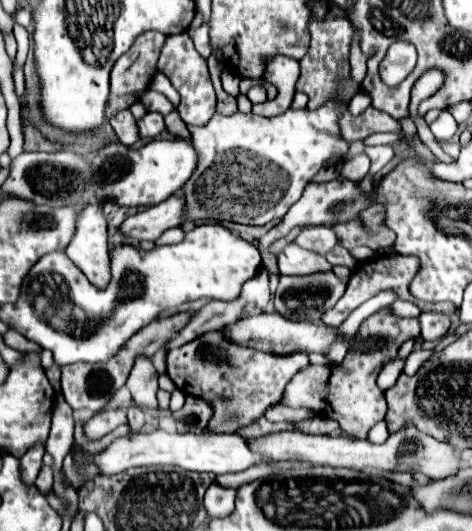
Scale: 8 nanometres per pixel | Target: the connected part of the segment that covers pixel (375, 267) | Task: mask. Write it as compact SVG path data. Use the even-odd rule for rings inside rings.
M376 255L374 259L370 259L370 261L362 261L362 263L358 263L358 267L352 271L352 277L350 277L350 281L348 281L348 287L346 287L346 291L344 291L344 295L340 297L340 301L330 309L330 311L326 311L324 315L322 315L322 323L326 323L326 325L330 325L330 327L338 327L356 307L360 307L364 301L368 301L368 299L372 299L376 293L380 293L380 291L384 291L384 289L392 289L392 291L396 291L396 297L398 299L404 299L404 301L417 302L418 306L422 311L436 311L436 313L446 313L446 315L452 315L454 311L456 311L456 307L454 307L454 303L450 302L437 302L437 303L427 303L427 302L419 302L412 295L410 295L410 291L408 291L408 283L412 281L412 275L416 275L416 267L418 267L418 263L416 263L416 259L412 259L410 255L396 255L396 257L386 257L386 255Z

